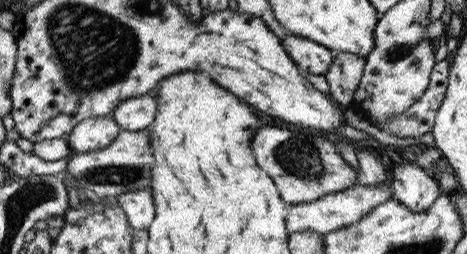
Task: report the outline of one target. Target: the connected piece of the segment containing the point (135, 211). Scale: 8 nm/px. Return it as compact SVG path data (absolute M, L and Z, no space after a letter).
M148 189L127 192L115 197L132 230L147 230L153 219L153 204Z

